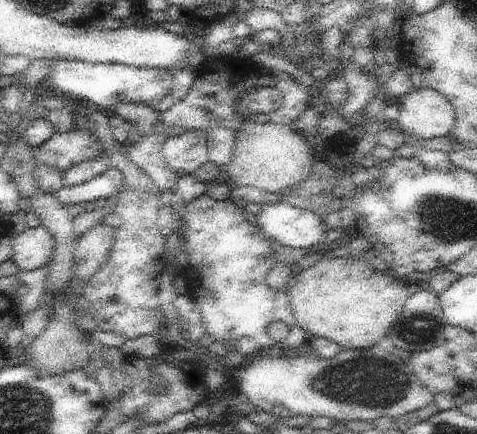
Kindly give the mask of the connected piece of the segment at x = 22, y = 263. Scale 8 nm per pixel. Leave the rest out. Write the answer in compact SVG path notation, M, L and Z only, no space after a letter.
M44 226L29 227L12 243L12 260L19 269L30 272L52 260L55 253L55 238Z

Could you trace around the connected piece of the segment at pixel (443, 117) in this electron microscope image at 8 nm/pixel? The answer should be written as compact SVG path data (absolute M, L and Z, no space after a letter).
M414 88L397 103L397 122L408 136L418 136L421 140L446 137L455 127L454 106L447 96L433 88Z

